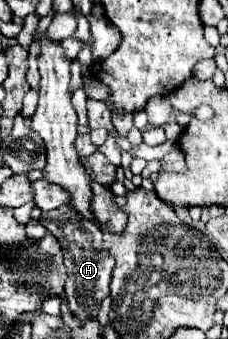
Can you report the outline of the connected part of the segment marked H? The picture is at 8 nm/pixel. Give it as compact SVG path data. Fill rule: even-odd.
M68 205L54 209L48 215L50 221L46 221L46 229L60 241L60 247L64 251L64 263L68 267L68 279L64 287L68 307L78 321L96 319L100 303L110 295L110 275L114 269L114 261L102 249L100 227L94 221L86 221L84 217L80 217Z

